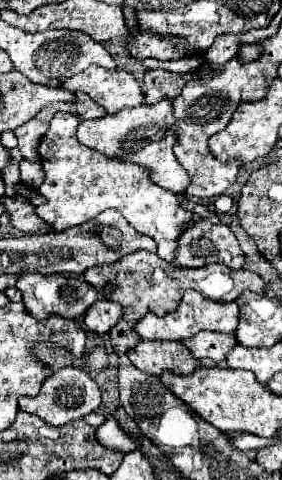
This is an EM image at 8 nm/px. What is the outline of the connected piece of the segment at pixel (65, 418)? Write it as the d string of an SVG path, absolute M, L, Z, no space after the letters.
M66 368L66 370L54 372L52 378L48 378L44 382L42 392L38 396L34 396L34 398L22 396L20 398L20 410L36 414L52 426L64 426L72 420L78 420L78 418L94 412L100 406L100 402L102 402L102 398L100 398L98 384L86 372L82 372L78 368Z

